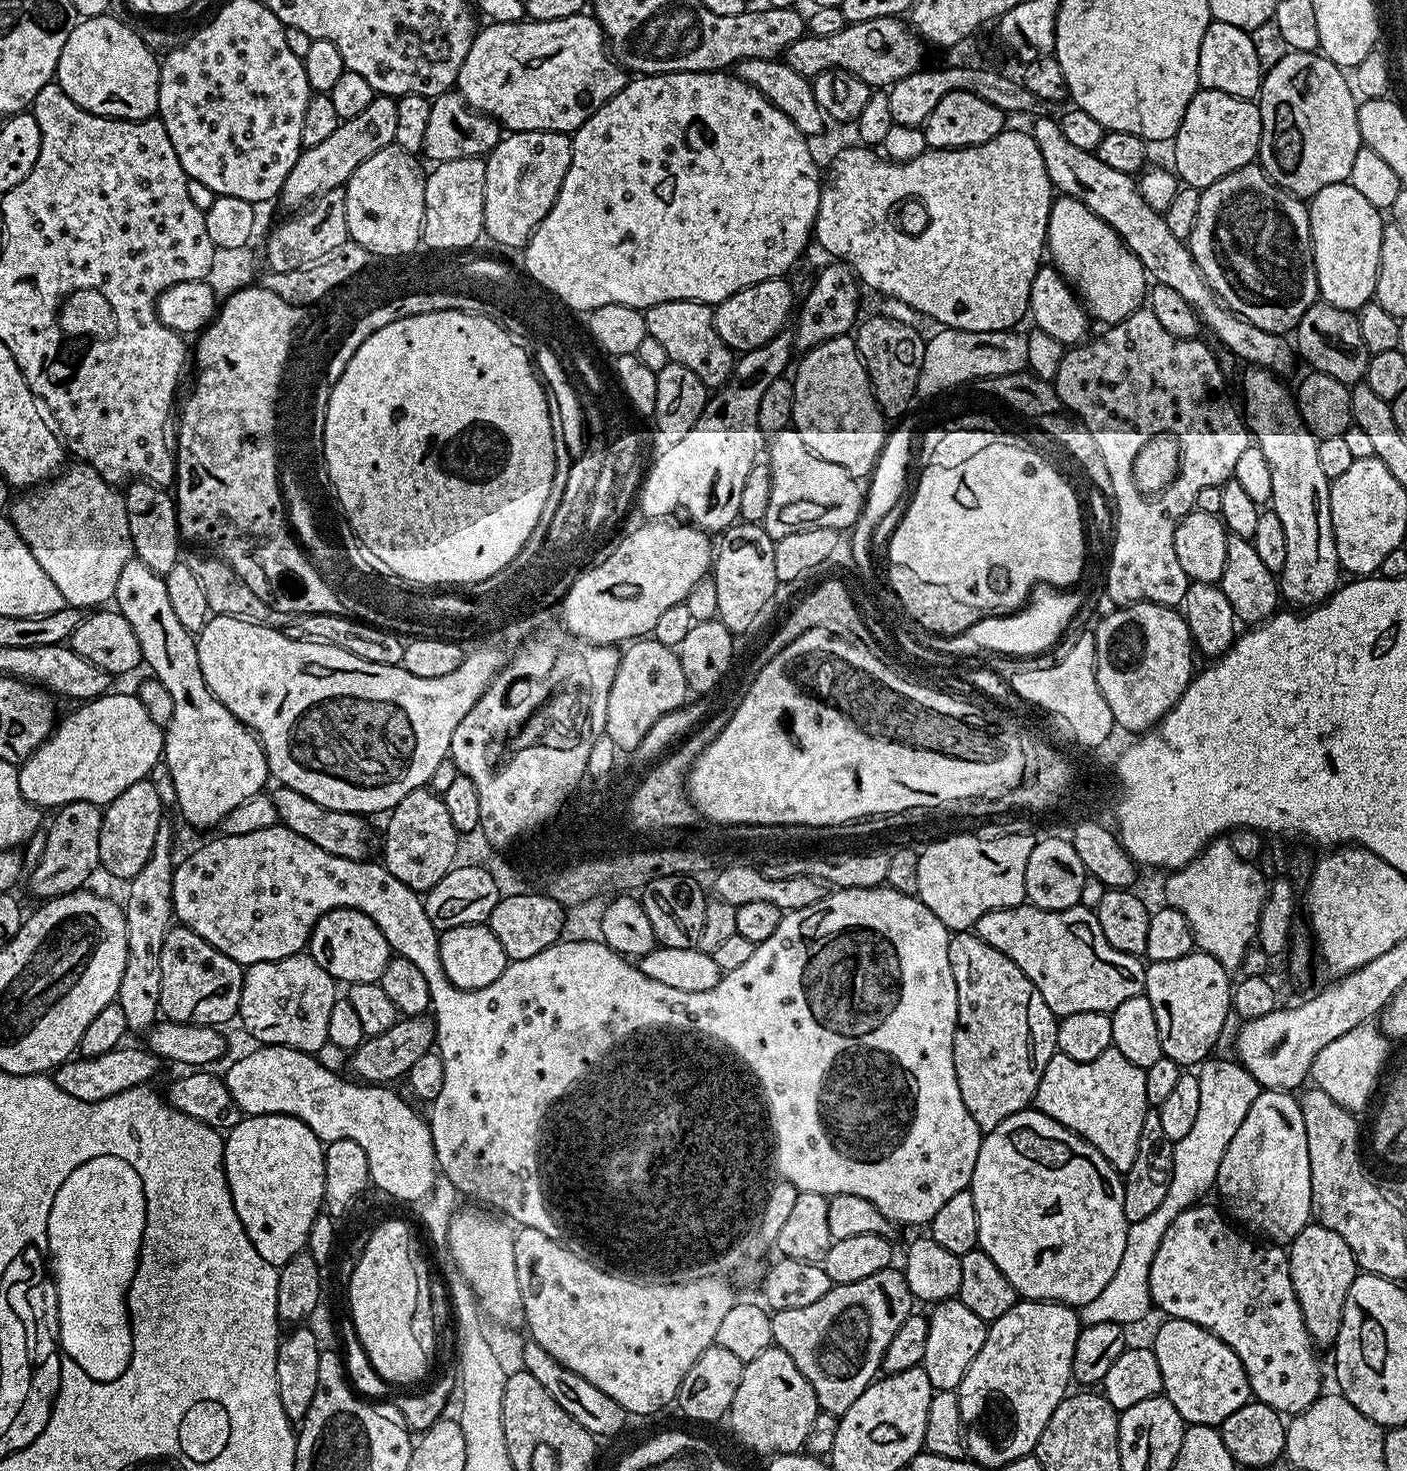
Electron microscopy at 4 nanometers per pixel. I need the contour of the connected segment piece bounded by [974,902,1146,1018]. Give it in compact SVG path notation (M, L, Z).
M1025 902L1016 908L999 908L982 914L982 918L978 918L978 922L974 925L974 932L981 936L981 941L984 944L994 946L994 950L1002 950L1002 954L1006 954L1006 958L1010 958L1010 962L1014 962L1018 966L1018 970L1022 970L1022 974L1026 974L1026 978L1030 978L1030 982L1034 982L1038 994L1042 994L1046 1006L1050 1006L1050 1010L1057 1018L1069 1016L1070 1014L1082 1014L1083 1012L1107 1012L1110 1014L1115 1008L1122 1006L1122 1002L1126 1002L1126 998L1144 995L1144 983L1146 982L1145 961L1139 956L1122 954L1122 950L1114 950L1114 946L1110 946L1110 942L1106 942L1106 934L1102 934L1102 926L1098 926L1098 918L1093 909L1077 906L1051 912L1045 908L1033 908L1031 904Z

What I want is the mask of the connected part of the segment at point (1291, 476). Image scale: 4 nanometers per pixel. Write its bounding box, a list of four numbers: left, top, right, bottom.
[1240,366,1342,610]

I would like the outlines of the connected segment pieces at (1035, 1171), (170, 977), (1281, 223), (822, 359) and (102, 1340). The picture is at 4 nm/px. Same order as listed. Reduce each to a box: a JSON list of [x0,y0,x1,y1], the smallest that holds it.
[[970,1106,1129,1306],[160,926,244,1026],[1190,163,1318,333],[791,335,886,478],[40,1156,146,1365]]

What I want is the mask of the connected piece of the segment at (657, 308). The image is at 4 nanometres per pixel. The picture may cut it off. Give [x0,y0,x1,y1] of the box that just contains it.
[644,300,734,388]

